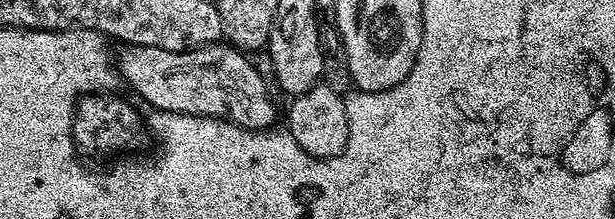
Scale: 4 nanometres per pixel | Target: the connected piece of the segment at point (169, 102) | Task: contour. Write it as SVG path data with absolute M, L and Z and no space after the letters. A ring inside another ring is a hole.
M225 42L207 44L204 48L193 48L189 52L159 50L153 46L128 45L121 60L119 56L119 76L146 100L150 109L159 112L174 112L180 116L211 116L228 118L246 130L269 130L277 120L277 108L269 97L269 88L261 77L261 72L252 64L246 53Z

